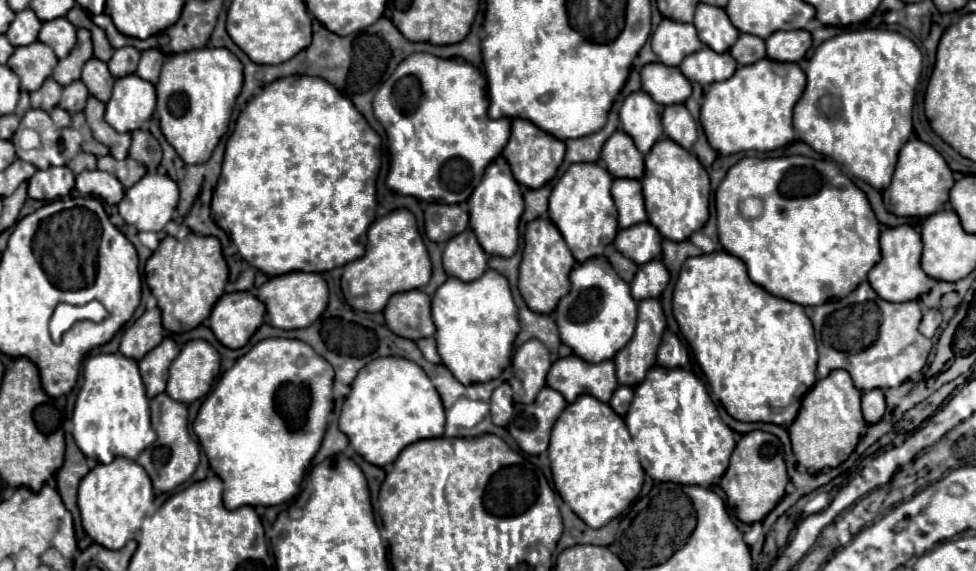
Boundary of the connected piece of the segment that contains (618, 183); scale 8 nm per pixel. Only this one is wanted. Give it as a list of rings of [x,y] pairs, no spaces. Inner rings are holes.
[[[614,179],[612,197],[614,197],[616,209],[618,209],[620,229],[628,229],[628,225],[648,221],[642,189],[636,179]]]

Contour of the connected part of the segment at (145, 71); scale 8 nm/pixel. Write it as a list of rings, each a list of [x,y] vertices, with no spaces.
[[[158,49],[142,51],[142,57],[140,57],[140,65],[138,65],[136,75],[142,77],[142,79],[146,79],[146,81],[150,81],[150,83],[158,83],[162,63],[164,63],[162,51],[158,51]]]

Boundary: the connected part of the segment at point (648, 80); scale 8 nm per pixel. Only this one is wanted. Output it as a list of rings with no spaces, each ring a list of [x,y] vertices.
[[[648,63],[642,69],[642,89],[660,105],[684,103],[692,95],[692,83],[678,67]]]

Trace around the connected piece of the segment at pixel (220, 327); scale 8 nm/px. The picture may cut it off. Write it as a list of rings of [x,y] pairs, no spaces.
[[[250,291],[226,293],[210,313],[210,329],[228,349],[240,349],[262,325],[266,315],[264,303]]]

